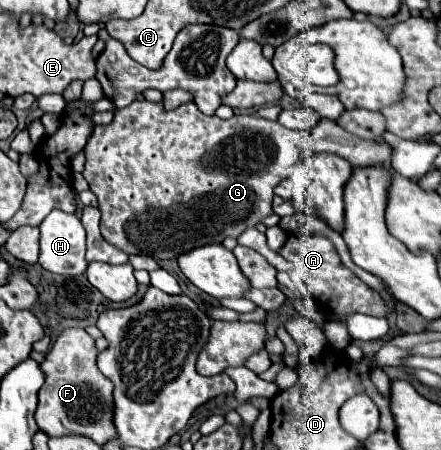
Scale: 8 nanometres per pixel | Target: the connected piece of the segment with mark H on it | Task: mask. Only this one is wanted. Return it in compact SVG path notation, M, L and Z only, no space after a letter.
M54 209L46 215L46 219L40 225L40 259L38 263L52 271L52 273L60 273L60 275L82 275L88 267L88 261L84 257L86 251L86 231L80 223L80 217L76 213L62 213L62 209Z

